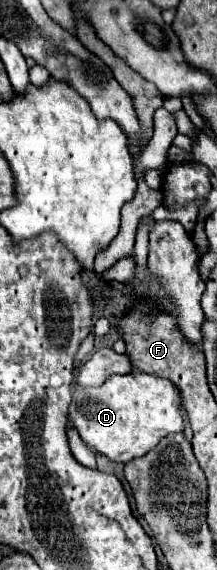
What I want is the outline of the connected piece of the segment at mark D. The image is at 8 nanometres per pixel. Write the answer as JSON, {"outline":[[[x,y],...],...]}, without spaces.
{"outline":[[[134,369],[128,375],[114,375],[100,387],[86,387],[86,389],[76,387],[72,395],[68,419],[76,425],[82,441],[88,447],[94,447],[96,451],[118,463],[128,463],[134,457],[146,455],[150,449],[158,445],[162,437],[170,433],[184,433],[186,427],[182,417],[182,397],[178,393],[178,387],[174,387],[172,381],[148,373],[140,373],[138,369]]]}

